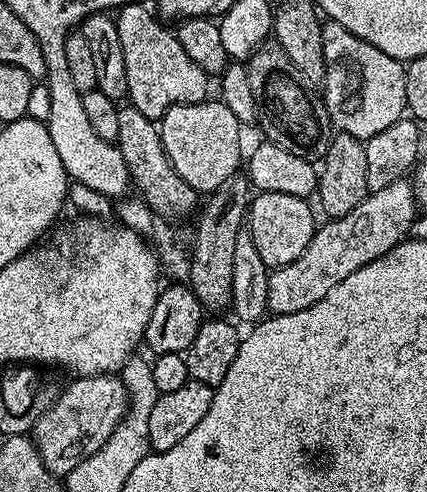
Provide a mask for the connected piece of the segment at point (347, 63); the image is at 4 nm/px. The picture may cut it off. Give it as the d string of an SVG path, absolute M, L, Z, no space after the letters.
M334 22L324 23L321 46L325 46L321 99L338 131L365 142L373 138L373 134L381 134L381 130L393 126L393 122L404 119L407 112L404 61L389 58L385 50L377 50L377 46L357 38L357 34Z

